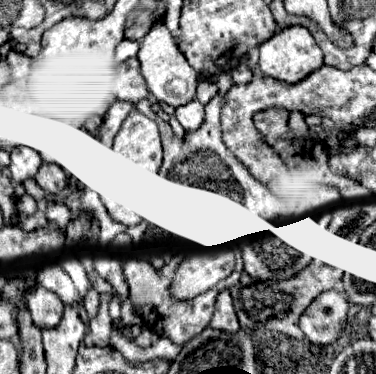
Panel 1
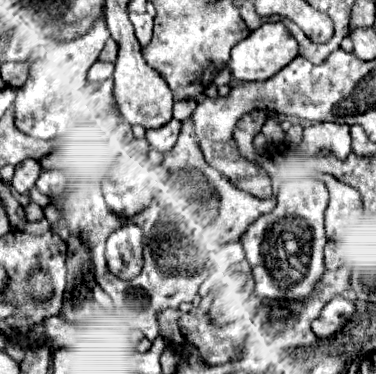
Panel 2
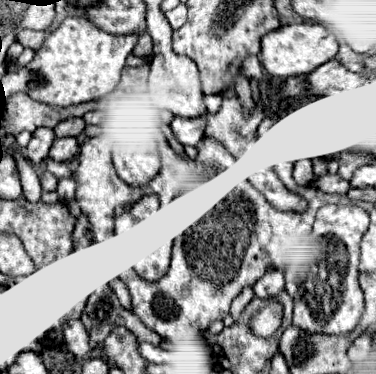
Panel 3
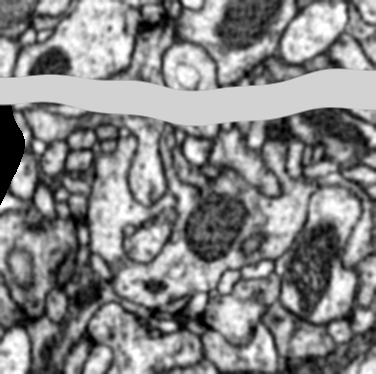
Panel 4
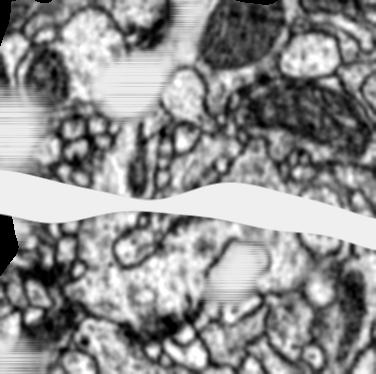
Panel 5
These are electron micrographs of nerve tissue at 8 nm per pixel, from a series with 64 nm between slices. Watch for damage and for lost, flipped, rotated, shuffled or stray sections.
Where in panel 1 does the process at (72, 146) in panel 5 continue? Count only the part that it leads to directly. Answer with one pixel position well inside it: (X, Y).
(51, 179)

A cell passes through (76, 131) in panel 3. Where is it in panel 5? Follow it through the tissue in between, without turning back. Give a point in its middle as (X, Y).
(72, 129)

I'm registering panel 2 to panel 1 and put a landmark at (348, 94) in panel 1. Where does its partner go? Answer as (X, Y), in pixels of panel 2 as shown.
(321, 87)

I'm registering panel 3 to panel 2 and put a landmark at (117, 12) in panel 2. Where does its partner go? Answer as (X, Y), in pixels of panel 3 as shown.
(154, 7)

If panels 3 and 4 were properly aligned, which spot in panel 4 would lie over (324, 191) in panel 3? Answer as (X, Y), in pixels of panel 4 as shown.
(316, 174)

